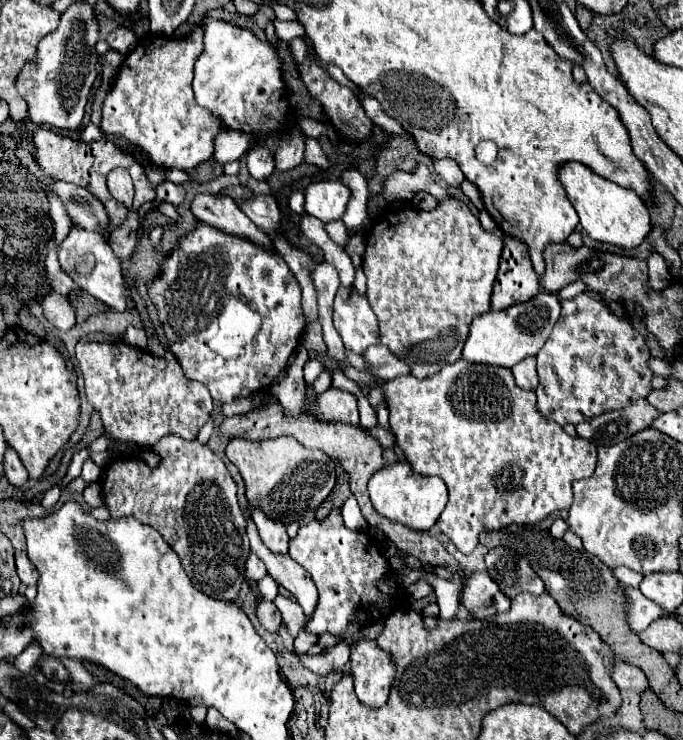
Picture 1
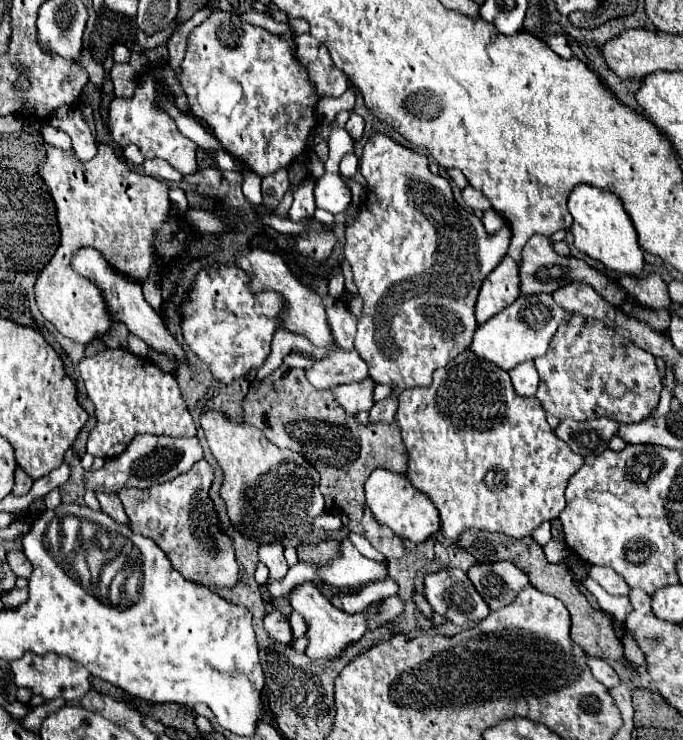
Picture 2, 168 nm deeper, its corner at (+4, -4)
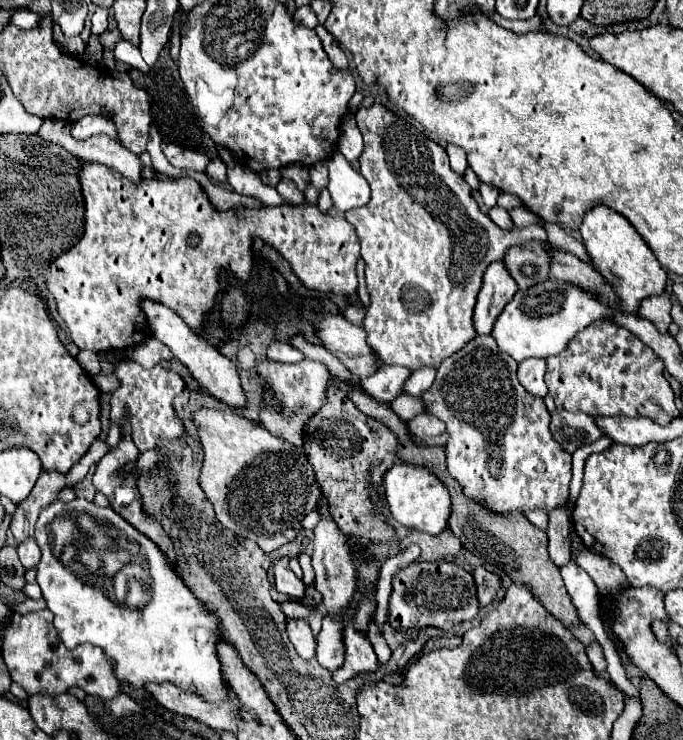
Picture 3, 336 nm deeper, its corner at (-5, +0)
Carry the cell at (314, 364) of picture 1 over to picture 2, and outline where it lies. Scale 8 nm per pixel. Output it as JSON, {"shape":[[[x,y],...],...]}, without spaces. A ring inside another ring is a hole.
{"shape":[[[288,354],[288,356],[284,356],[282,362],[284,362],[286,366],[294,366],[294,368],[306,368],[306,366],[312,364],[312,360],[304,358],[302,354]]]}

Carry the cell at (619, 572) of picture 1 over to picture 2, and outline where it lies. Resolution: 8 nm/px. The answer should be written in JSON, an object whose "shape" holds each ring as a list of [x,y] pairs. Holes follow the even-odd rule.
{"shape":[[[590,566],[588,568],[588,576],[592,580],[596,580],[612,596],[628,596],[628,592],[630,592],[630,588],[624,582],[624,578],[620,578],[620,574],[616,574],[612,568]]]}

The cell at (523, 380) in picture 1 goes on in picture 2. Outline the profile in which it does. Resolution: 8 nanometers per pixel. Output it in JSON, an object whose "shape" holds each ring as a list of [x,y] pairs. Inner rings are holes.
{"shape":[[[522,362],[512,372],[508,372],[512,378],[512,386],[518,396],[534,396],[538,388],[538,372],[534,368],[534,362]]]}

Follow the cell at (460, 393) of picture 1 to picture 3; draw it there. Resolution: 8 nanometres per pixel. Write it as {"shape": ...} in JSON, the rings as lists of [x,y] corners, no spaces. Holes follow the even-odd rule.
{"shape":[[[477,336],[457,354],[445,358],[445,362],[441,362],[437,368],[433,388],[423,392],[421,398],[425,412],[447,424],[447,470],[461,484],[463,494],[471,502],[477,502],[495,514],[531,510],[551,512],[559,506],[565,506],[571,486],[573,456],[567,450],[561,450],[561,444],[553,438],[549,430],[551,414],[543,398],[535,398],[523,390],[517,380],[517,362],[509,358],[509,354],[501,352],[491,336]]]}

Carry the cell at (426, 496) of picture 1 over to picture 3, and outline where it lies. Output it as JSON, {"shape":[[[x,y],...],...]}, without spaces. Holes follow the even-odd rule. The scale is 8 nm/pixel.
{"shape":[[[397,462],[397,466],[393,466],[385,474],[383,488],[385,488],[385,500],[387,500],[391,516],[403,526],[411,530],[427,532],[431,536],[437,536],[447,528],[449,492],[445,492],[445,486],[441,486],[437,476],[429,474],[429,470],[421,470],[421,466]]]}

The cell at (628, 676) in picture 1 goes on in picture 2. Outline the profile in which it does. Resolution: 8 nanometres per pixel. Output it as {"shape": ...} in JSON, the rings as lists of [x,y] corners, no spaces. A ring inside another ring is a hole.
{"shape":[[[588,658],[588,666],[590,666],[590,670],[592,670],[592,674],[594,674],[594,678],[600,682],[600,684],[604,684],[606,688],[614,688],[614,686],[618,686],[620,684],[620,678],[618,678],[618,674],[604,662],[604,660],[596,660],[596,658]]]}

